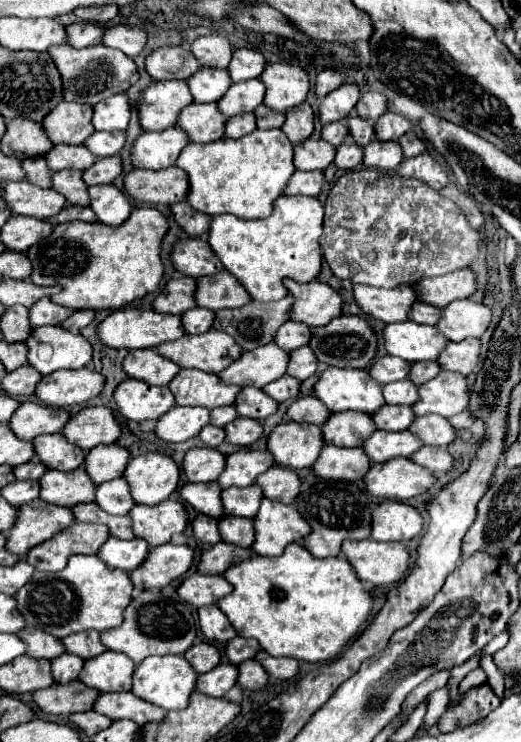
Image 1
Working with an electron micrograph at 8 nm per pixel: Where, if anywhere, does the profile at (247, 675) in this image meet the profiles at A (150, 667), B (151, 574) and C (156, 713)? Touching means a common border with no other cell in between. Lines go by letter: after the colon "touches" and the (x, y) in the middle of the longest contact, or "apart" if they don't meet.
A: apart
B: apart
C: apart

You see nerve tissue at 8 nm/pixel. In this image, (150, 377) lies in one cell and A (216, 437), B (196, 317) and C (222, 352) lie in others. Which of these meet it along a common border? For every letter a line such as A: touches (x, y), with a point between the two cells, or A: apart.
A: apart
B: apart
C: touches (167, 358)

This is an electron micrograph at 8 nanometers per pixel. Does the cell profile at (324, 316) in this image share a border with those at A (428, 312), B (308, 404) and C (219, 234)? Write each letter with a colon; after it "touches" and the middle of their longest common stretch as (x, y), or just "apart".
A: apart
B: apart
C: touches (294, 280)

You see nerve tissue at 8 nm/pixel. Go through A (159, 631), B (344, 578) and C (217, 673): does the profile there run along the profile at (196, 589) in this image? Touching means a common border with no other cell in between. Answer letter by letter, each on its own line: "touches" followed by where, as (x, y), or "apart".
A: touches (189, 603)
B: touches (229, 584)
C: apart

